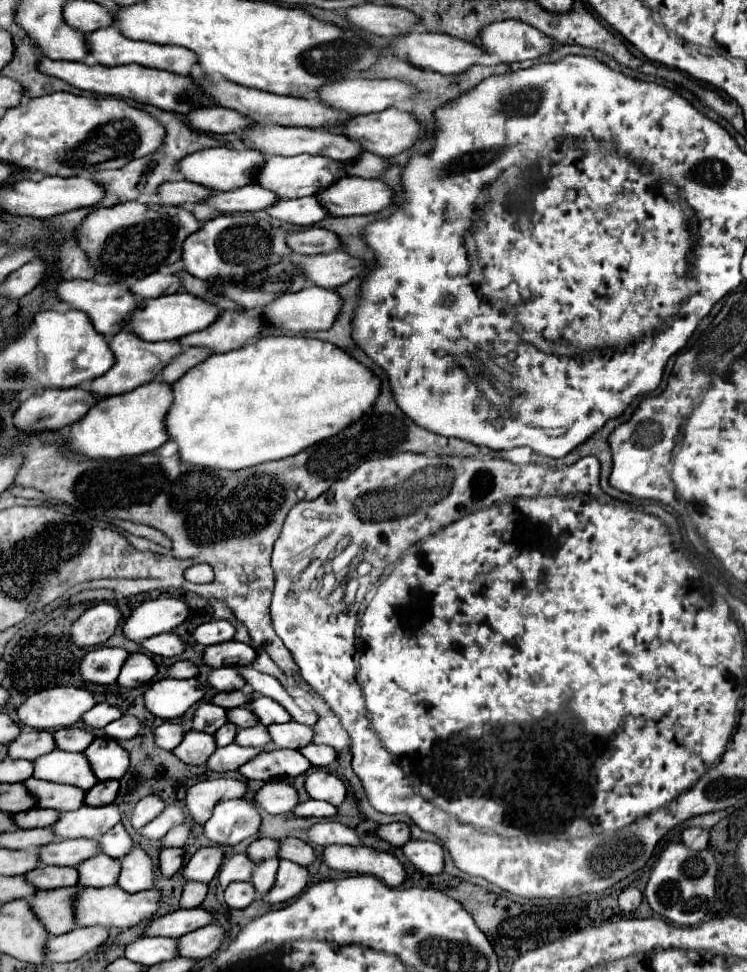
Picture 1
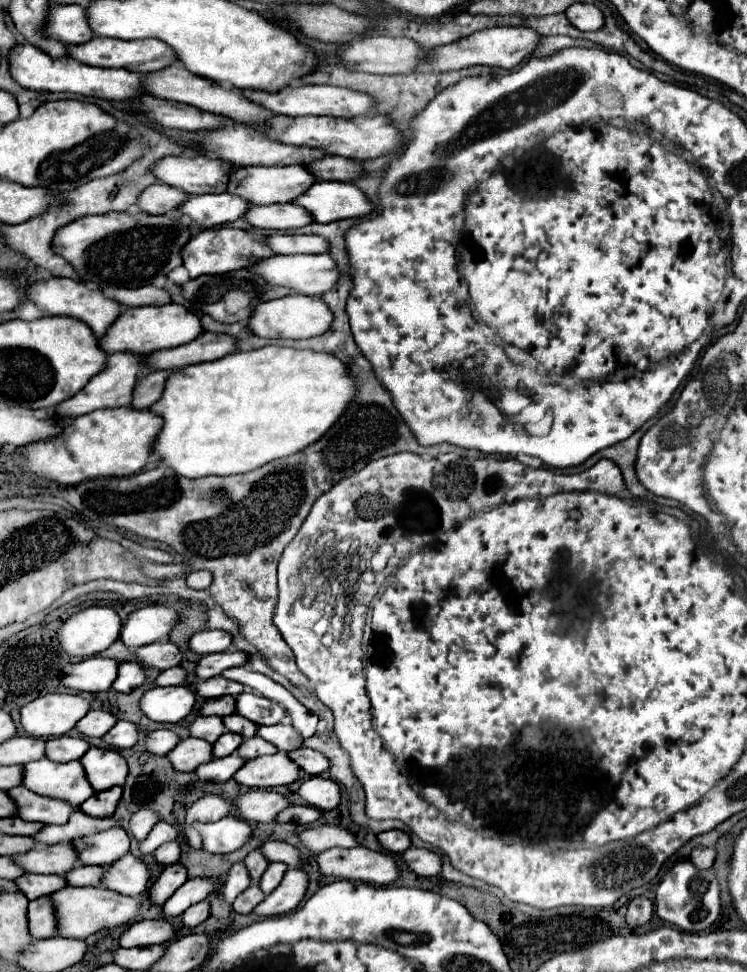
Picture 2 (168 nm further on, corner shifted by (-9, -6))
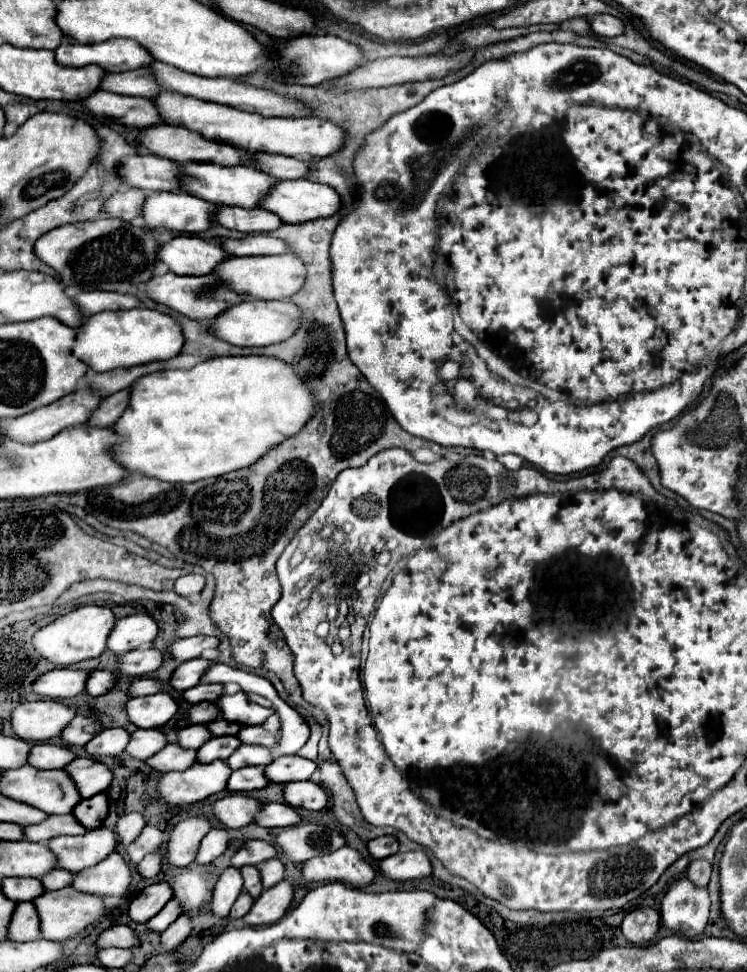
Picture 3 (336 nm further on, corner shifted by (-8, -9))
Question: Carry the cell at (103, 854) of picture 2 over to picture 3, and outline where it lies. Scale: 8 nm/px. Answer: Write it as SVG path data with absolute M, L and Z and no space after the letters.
M96 827L78 837L54 837L48 841L48 849L56 855L56 865L70 873L78 873L86 867L100 863L116 847L114 831Z

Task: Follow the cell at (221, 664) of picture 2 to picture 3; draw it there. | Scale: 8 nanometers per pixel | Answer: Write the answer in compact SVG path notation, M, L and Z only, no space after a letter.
M190 659L190 661L180 663L172 673L170 687L174 691L186 691L186 689L198 685L202 671L208 669L208 665L210 665L210 661L206 661L206 659Z

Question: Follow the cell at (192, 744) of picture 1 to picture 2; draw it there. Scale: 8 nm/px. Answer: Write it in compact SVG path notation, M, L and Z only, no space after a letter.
M187 738L181 740L167 758L179 772L193 772L197 766L213 760L213 746L199 738Z

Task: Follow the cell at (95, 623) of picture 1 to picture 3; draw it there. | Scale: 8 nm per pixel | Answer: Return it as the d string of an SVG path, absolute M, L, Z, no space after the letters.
M84 605L84 607L78 607L78 609L58 617L56 621L48 623L46 627L38 629L32 637L32 645L38 651L38 655L44 657L46 661L50 661L58 667L68 667L72 663L78 663L84 659L100 657L106 649L106 639L108 639L108 633L112 631L114 623L116 623L116 617L108 607Z

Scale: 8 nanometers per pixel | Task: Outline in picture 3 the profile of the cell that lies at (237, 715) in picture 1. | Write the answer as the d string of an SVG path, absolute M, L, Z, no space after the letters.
M214 719L210 721L208 725L208 731L214 735L214 737L220 737L220 735L236 735L240 731L240 725L238 723L228 723L226 719Z

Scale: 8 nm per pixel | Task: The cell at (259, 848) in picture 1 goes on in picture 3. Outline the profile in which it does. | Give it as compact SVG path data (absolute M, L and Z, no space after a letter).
M246 865L246 867L240 869L240 873L244 877L244 889L256 899L264 891L262 881L260 881L260 875L258 875L258 869L252 867L252 865Z

